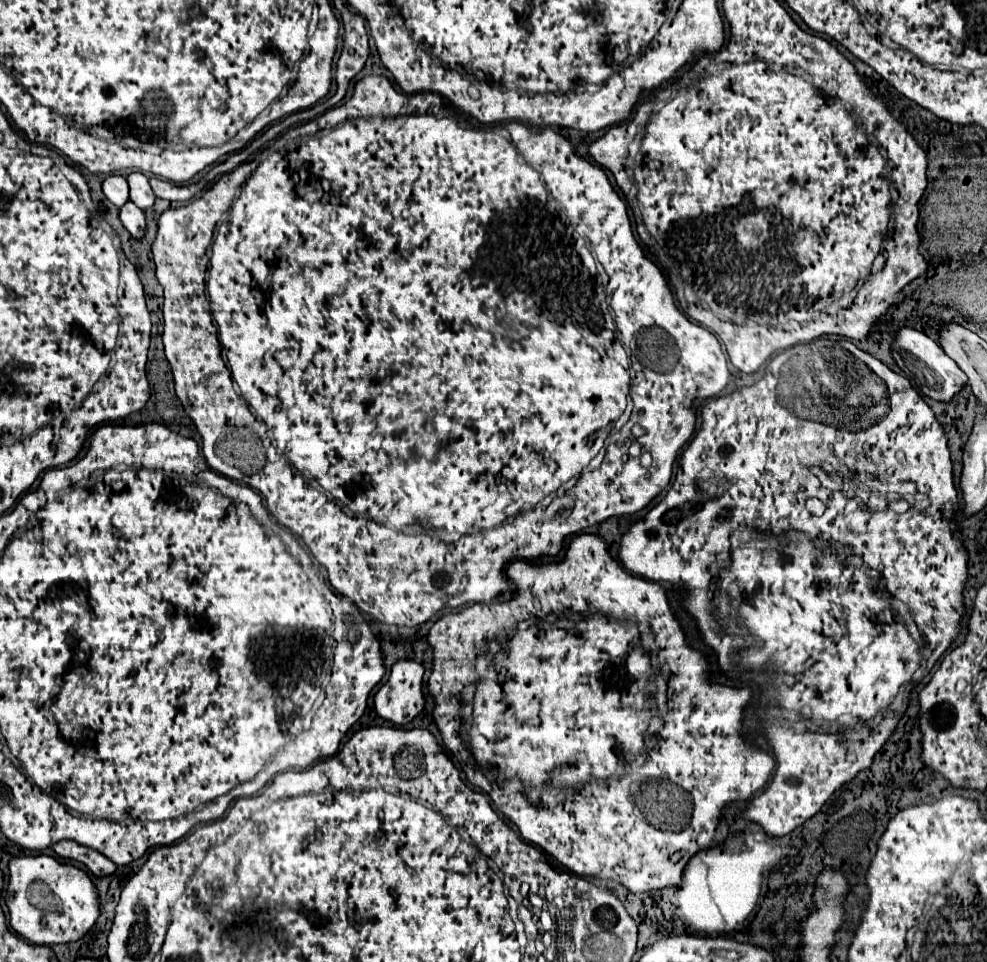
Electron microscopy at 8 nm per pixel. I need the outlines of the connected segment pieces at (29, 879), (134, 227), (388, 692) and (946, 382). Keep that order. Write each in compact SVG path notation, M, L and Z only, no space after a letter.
M26 855L26 857L14 857L8 863L8 889L14 891L14 899L6 899L8 907L8 923L10 927L24 939L36 945L54 945L54 943L70 943L78 941L80 937L86 935L86 931L96 923L100 915L100 905L98 905L98 891L88 879L88 875L74 867L56 861L50 855Z
M128 201L120 209L120 221L136 241L140 241L144 237L144 233L146 233L146 213L142 209L138 209L132 201Z
M398 661L392 667L390 679L374 697L376 713L396 725L410 723L426 705L422 691L424 665L418 661Z
M902 327L898 331L892 343L892 357L898 363L898 367L904 371L904 375L910 379L914 389L934 401L948 403L968 385L966 373L938 347L938 343L934 343L930 337L910 327Z

